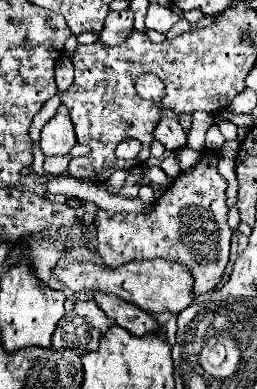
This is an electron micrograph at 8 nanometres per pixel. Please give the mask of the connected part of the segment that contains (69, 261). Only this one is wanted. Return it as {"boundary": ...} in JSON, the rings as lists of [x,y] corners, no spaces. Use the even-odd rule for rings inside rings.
{"boundary":[[[65,247],[61,251],[61,261],[51,269],[51,275],[67,285],[73,293],[81,291],[103,291],[103,293],[113,293],[121,297],[123,301],[135,303],[141,309],[149,313],[161,313],[161,311],[171,311],[179,313],[185,309],[189,303],[193,303],[193,277],[189,271],[183,269],[183,265],[173,263],[173,261],[129,261],[119,267],[107,267],[107,265],[95,265],[87,261],[75,261],[71,257],[71,249]]]}

